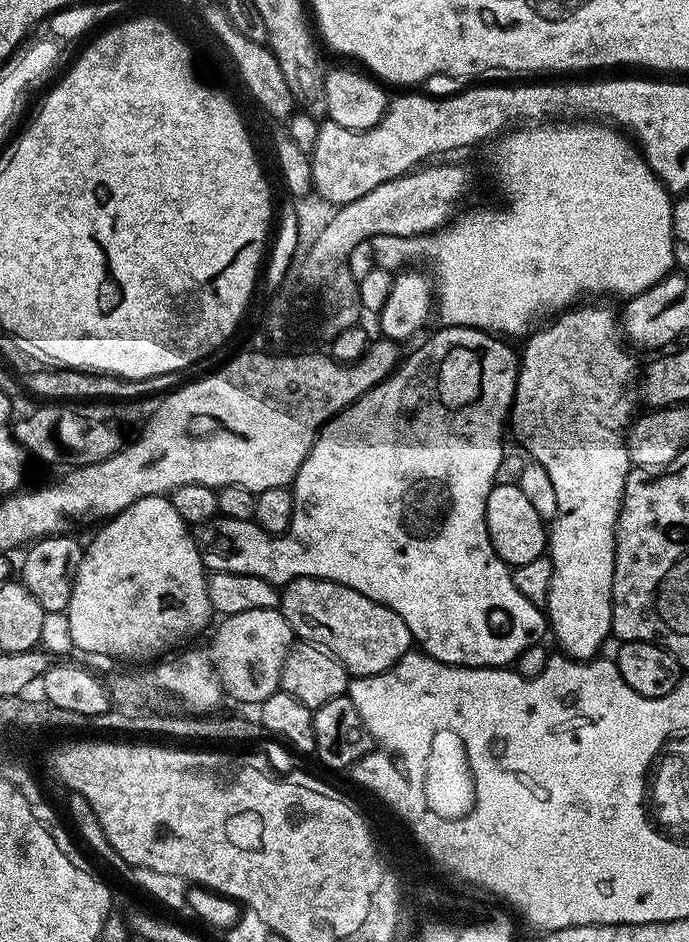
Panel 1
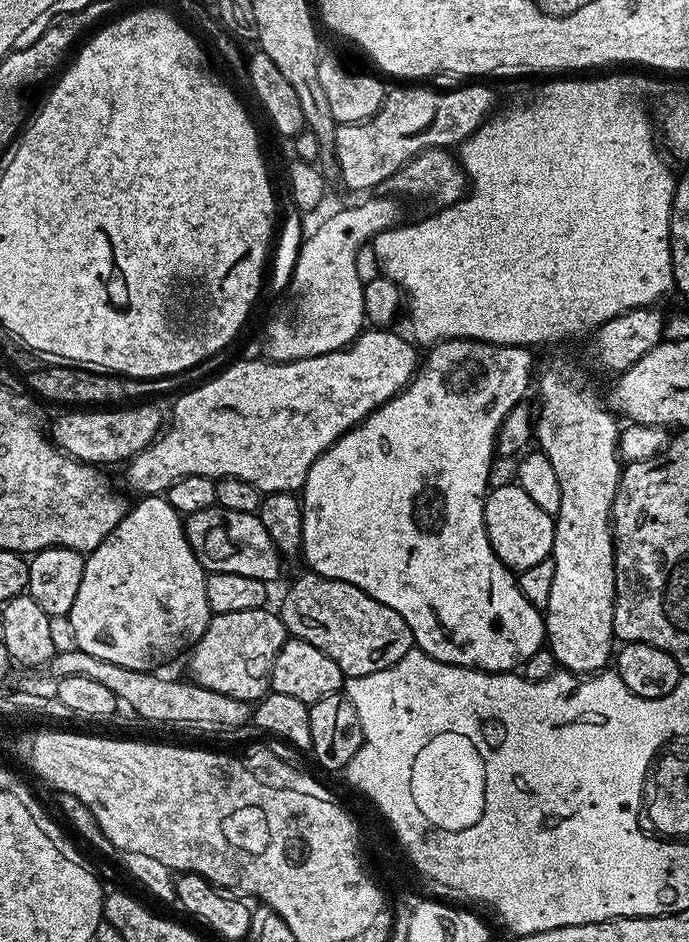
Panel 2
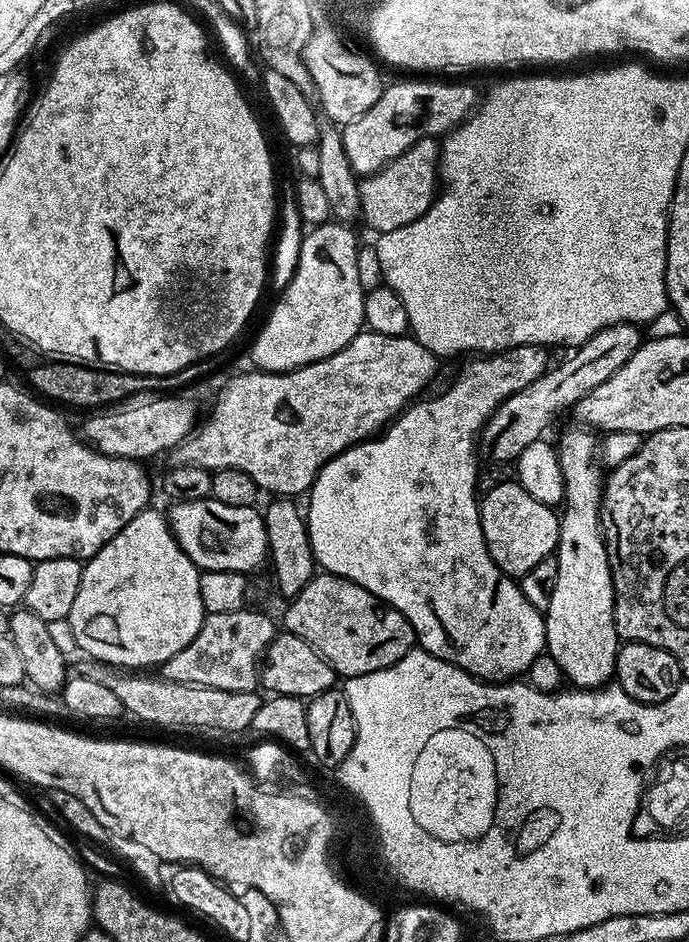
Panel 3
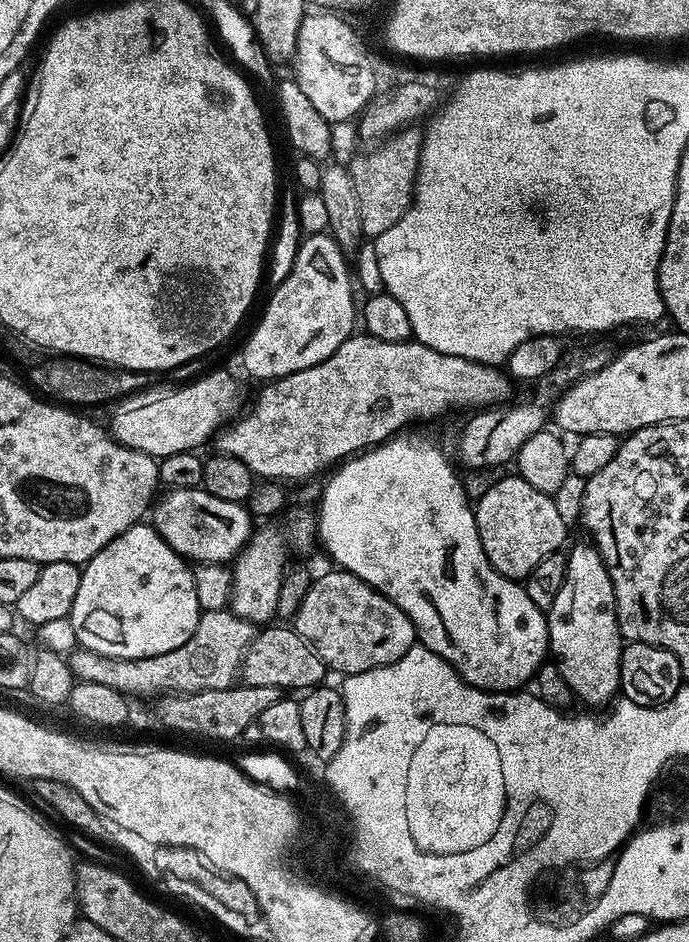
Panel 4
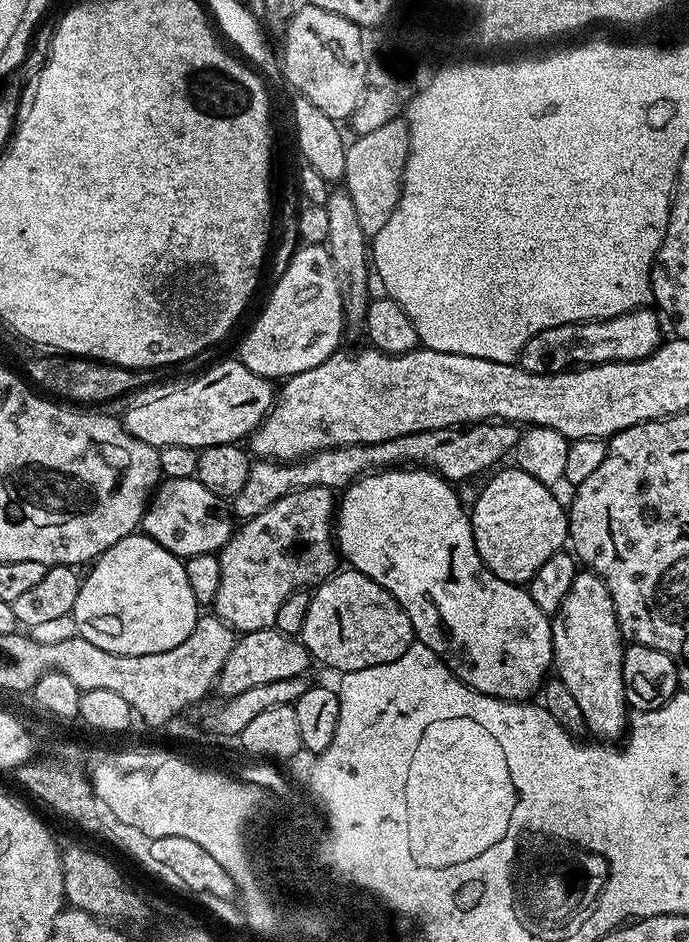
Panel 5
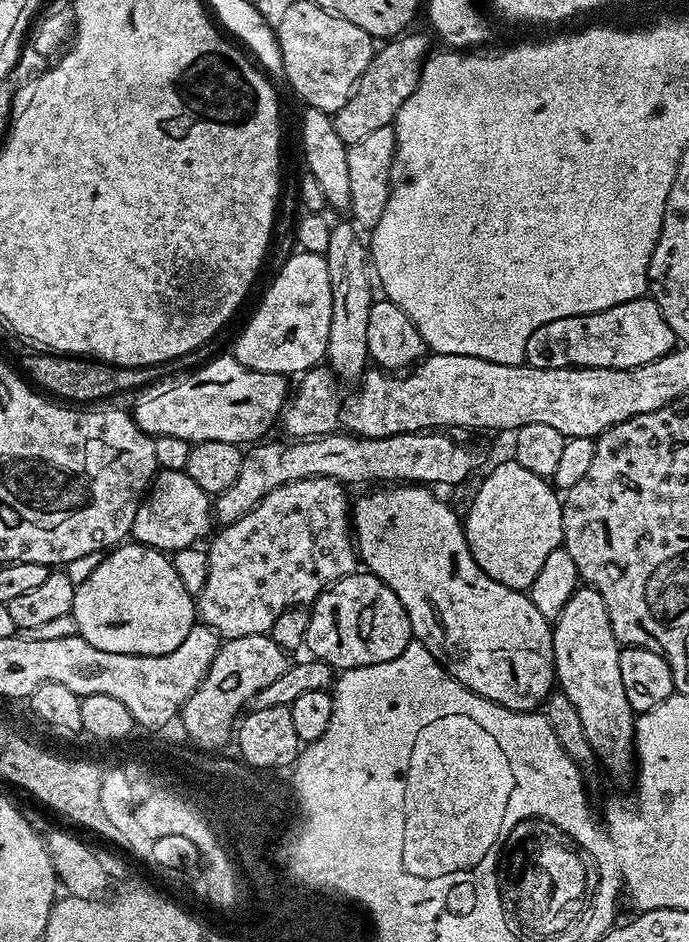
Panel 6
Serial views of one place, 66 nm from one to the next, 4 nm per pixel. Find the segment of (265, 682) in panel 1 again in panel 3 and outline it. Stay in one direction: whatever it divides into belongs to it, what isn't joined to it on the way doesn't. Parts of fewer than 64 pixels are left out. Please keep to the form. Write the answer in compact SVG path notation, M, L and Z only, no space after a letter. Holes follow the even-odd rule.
M251 607L234 610L234 614L207 614L194 642L186 650L178 650L174 658L162 665L163 679L179 684L210 686L218 690L255 692L258 669L268 644L278 634L278 624L264 612L251 612Z

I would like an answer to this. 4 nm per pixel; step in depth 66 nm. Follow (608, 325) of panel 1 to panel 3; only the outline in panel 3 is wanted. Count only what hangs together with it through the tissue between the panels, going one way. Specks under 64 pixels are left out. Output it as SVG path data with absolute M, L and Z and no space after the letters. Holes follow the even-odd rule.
M575 426L558 439L560 465L564 479L564 503L560 516L560 541L556 543L555 558L558 562L558 582L554 582L554 594L550 594L550 606L544 617L544 642L546 650L564 671L565 681L580 690L603 688L615 677L616 653L621 639L616 632L616 591L612 585L612 567L608 561L608 545L600 531L600 497L604 492L605 477L597 462L598 440L587 427Z

